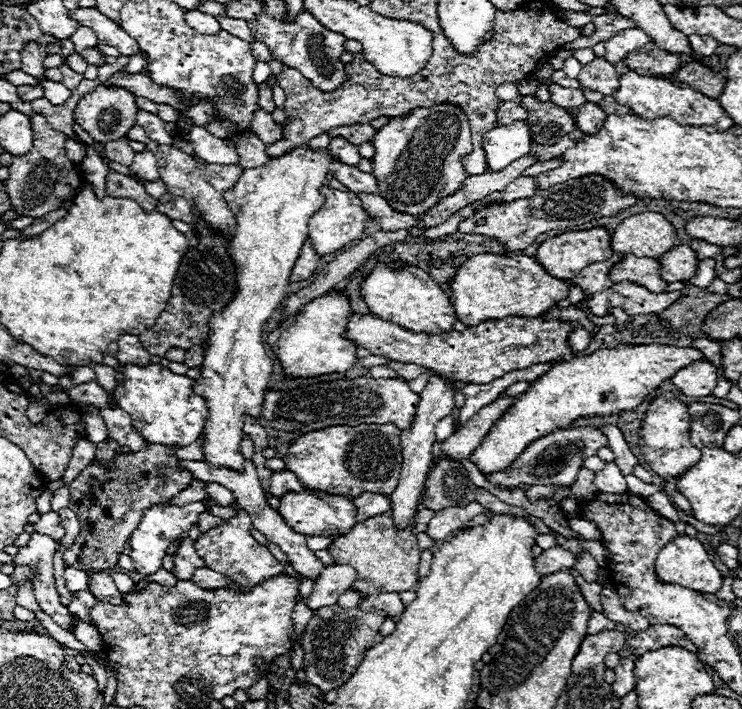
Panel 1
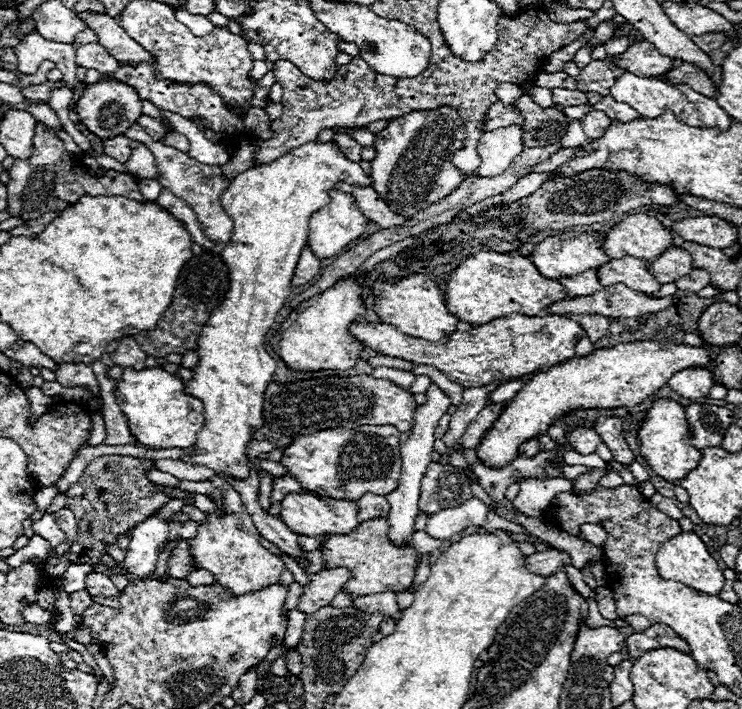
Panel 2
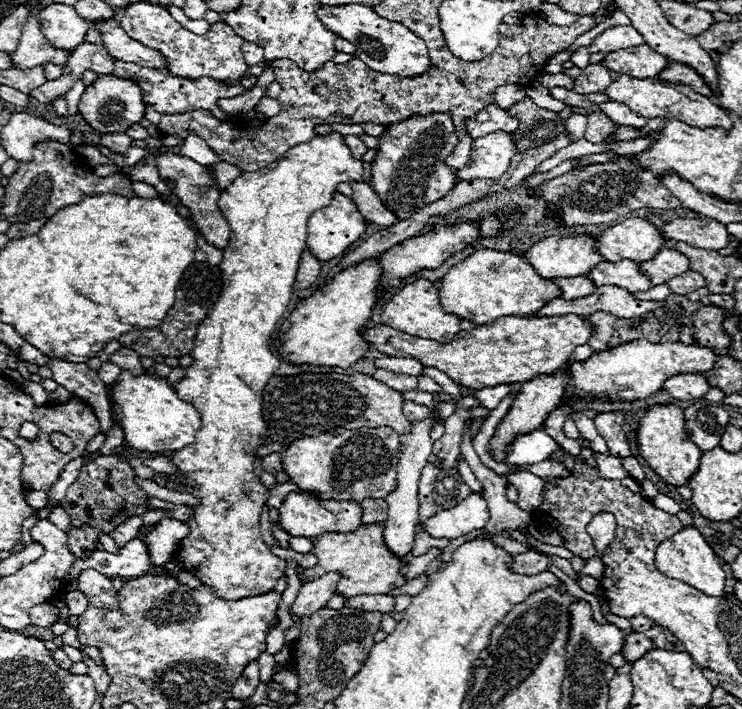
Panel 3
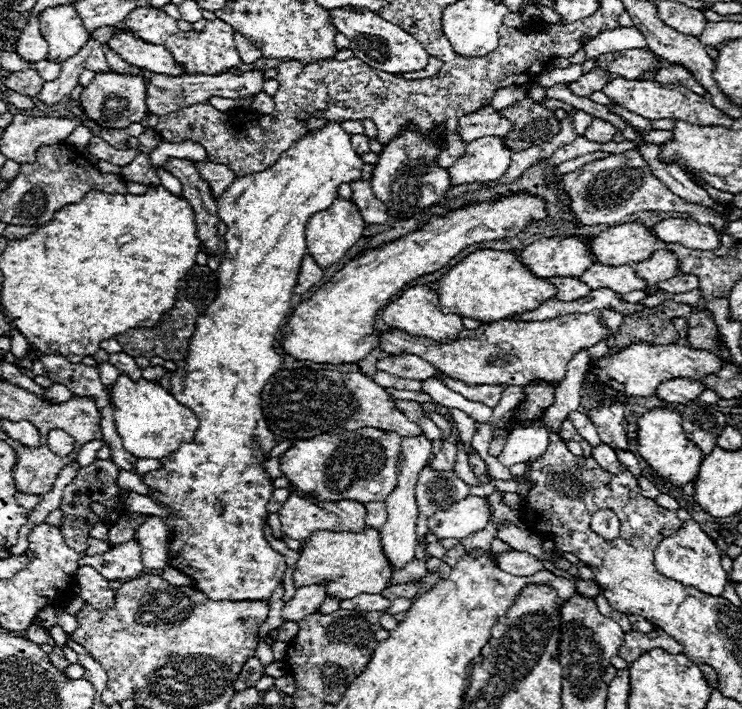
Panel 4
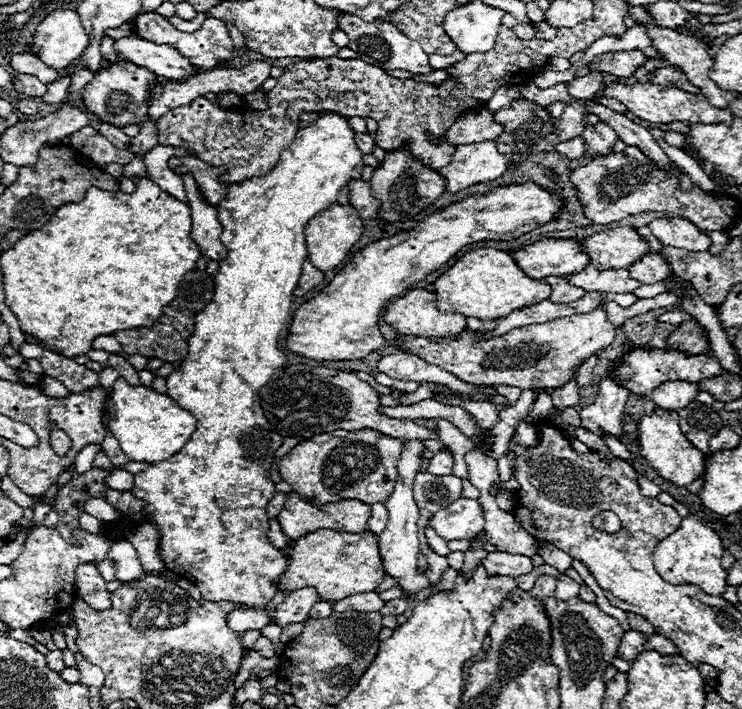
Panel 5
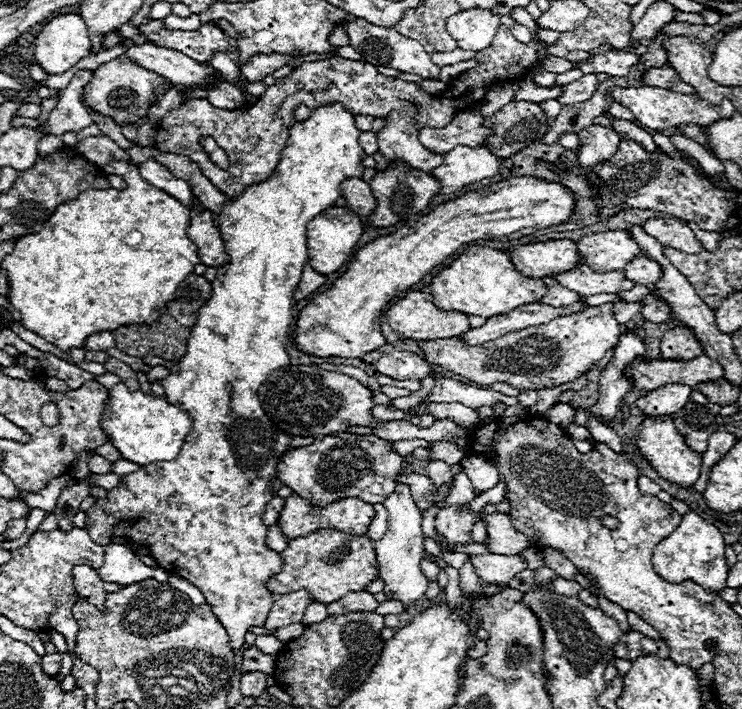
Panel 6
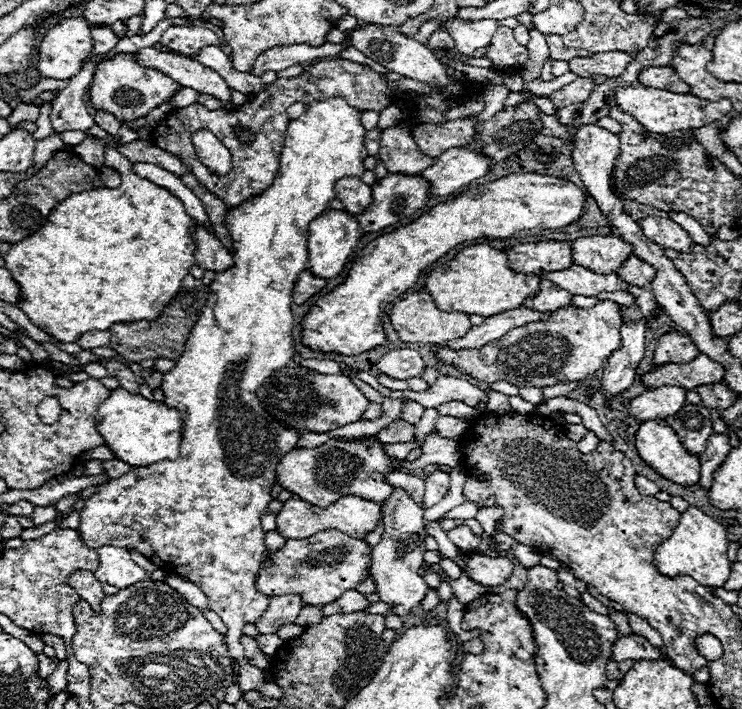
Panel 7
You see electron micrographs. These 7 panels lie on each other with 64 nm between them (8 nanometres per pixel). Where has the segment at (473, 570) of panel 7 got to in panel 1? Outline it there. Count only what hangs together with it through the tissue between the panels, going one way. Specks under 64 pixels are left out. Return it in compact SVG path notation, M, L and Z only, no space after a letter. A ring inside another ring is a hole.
M554 546L550 550L544 550L540 556L534 558L534 568L538 574L552 574L552 572L558 572L558 570L566 570L566 568L572 568L576 564L576 558L560 548L560 546Z

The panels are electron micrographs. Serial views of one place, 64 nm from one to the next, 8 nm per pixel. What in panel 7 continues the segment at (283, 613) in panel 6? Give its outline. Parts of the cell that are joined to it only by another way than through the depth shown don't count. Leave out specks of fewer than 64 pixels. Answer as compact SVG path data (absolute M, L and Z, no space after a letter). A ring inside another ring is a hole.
M294 594L272 596L268 608L254 626L258 628L258 634L274 634L280 626L292 624L300 610L302 610L302 600L298 600Z

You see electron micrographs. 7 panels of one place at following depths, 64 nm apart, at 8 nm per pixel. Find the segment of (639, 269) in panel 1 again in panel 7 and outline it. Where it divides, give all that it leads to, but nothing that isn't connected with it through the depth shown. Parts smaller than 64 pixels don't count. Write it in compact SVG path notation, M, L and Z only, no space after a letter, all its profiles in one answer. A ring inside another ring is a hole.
M570 266L568 270L558 272L540 272L540 276L562 290L568 290L572 296L596 296L600 292L616 292L630 286L616 274L594 274L582 266Z

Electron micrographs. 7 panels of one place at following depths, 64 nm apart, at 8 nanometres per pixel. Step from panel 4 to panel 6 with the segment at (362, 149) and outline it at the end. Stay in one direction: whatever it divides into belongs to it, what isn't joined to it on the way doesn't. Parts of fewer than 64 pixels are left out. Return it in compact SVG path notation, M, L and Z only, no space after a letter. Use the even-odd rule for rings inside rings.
M362 132L360 136L360 146L366 150L366 154L374 154L378 152L378 138L376 138L376 132Z

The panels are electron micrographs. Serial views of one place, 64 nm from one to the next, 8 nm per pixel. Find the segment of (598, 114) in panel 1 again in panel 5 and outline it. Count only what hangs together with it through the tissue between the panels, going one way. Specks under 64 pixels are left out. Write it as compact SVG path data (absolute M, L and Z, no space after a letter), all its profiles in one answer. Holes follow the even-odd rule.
M598 122L598 124L588 126L584 130L582 138L584 138L584 146L586 146L584 156L598 156L598 154L608 156L608 154L612 154L618 134L610 126L606 126L604 122Z

